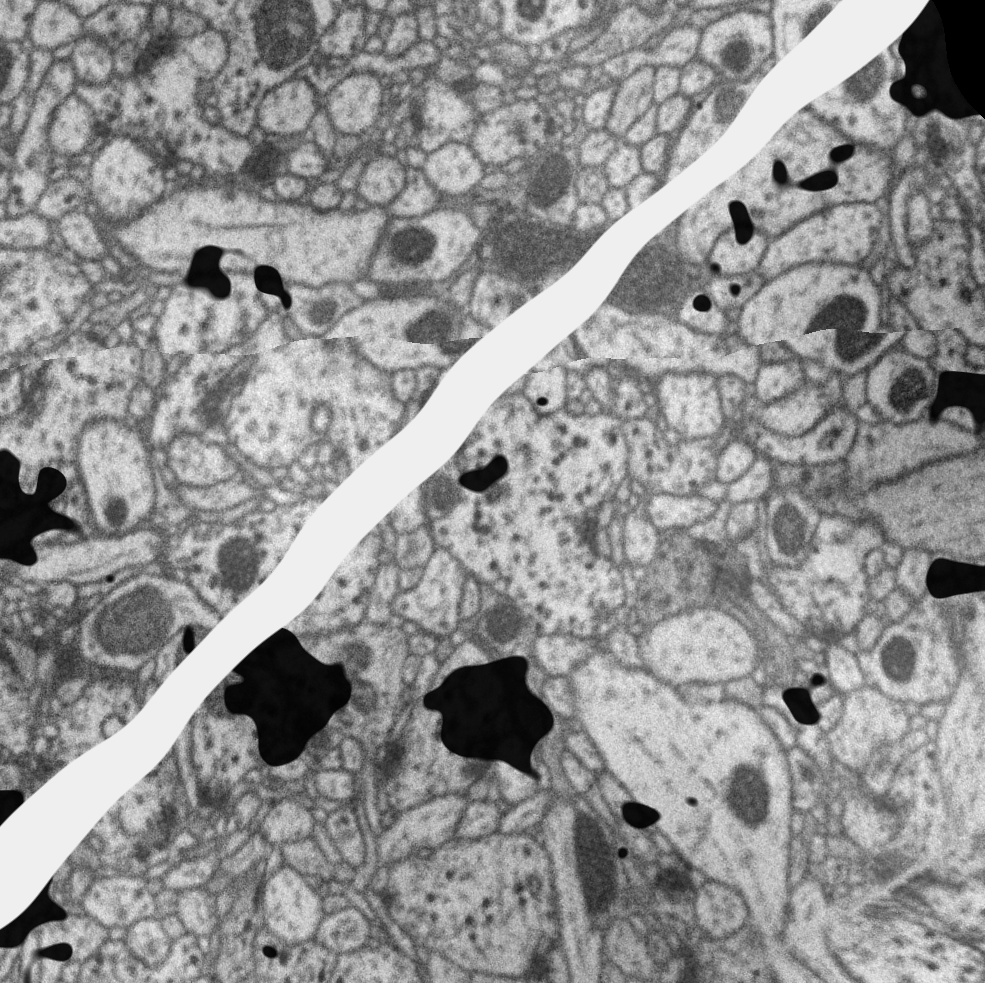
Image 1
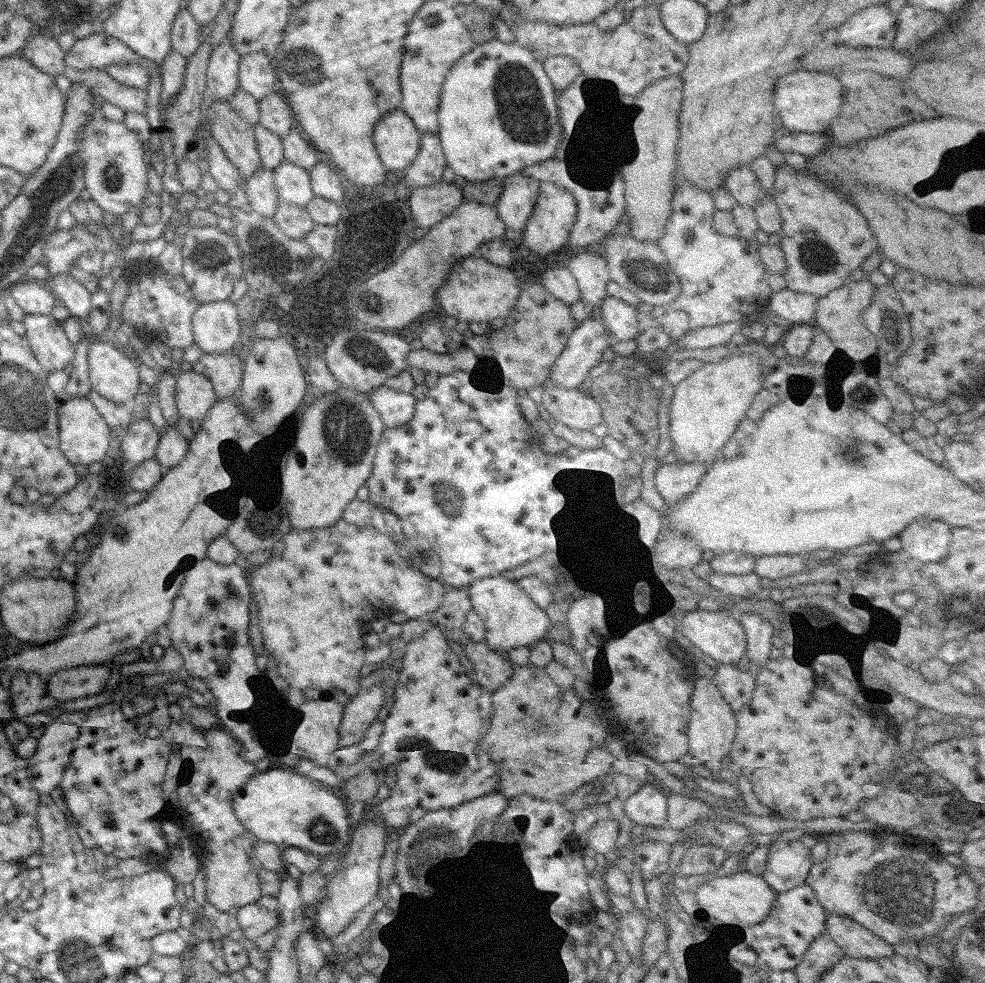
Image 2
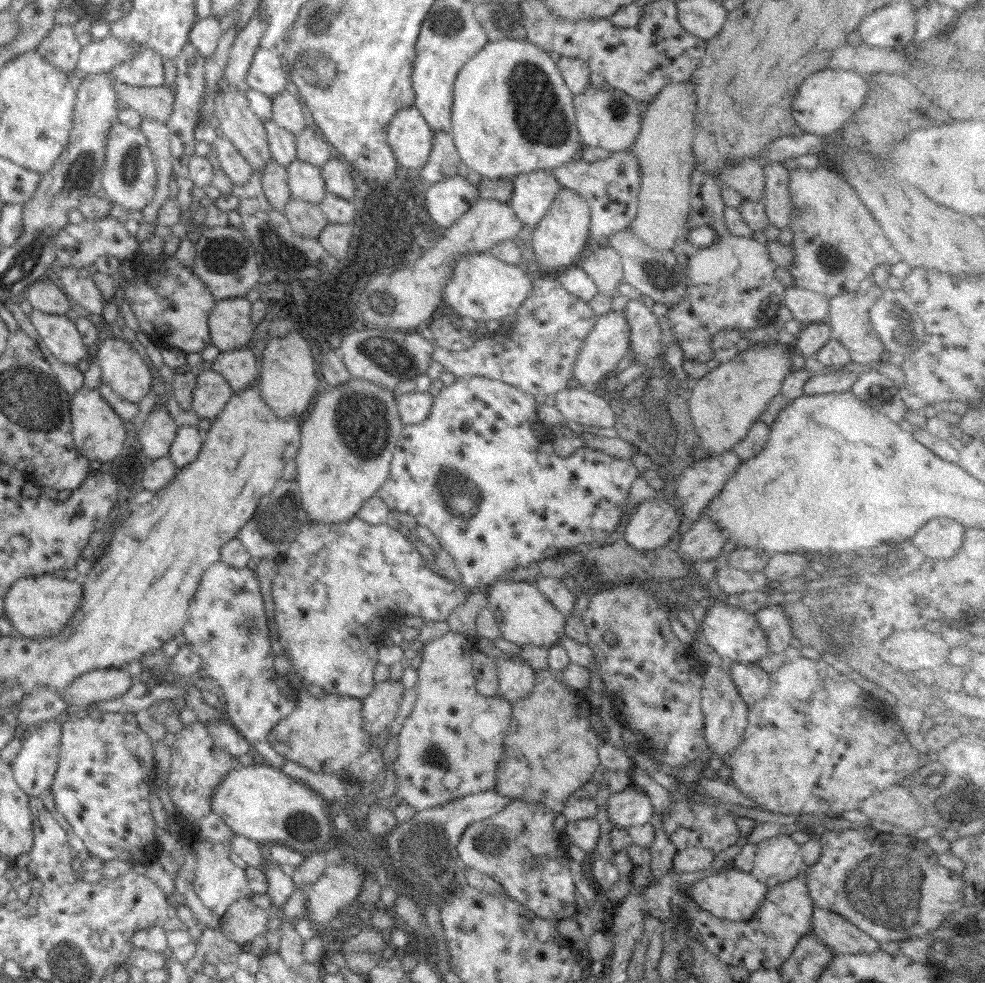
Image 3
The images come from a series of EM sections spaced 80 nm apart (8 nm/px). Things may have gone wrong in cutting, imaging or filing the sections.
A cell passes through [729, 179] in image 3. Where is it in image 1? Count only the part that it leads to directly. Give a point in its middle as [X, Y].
[912, 575]

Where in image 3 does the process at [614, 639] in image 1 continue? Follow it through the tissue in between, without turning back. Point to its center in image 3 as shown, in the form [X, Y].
[696, 486]

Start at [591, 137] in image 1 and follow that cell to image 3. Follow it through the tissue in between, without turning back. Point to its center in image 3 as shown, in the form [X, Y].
[275, 179]

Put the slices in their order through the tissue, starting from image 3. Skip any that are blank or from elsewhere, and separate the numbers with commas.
3, 2, 1

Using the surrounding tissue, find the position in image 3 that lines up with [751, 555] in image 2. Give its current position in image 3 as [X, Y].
[765, 556]

